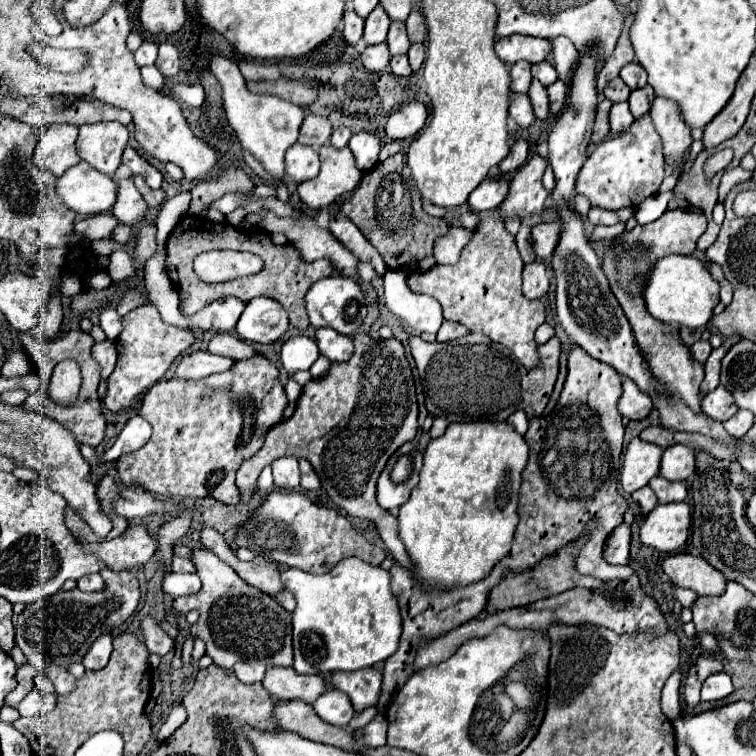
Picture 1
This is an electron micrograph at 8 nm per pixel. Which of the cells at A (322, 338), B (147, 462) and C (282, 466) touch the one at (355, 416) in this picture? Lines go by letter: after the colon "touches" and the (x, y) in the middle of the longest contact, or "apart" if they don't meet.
A: touches (351, 353)
B: touches (251, 457)
C: touches (284, 455)

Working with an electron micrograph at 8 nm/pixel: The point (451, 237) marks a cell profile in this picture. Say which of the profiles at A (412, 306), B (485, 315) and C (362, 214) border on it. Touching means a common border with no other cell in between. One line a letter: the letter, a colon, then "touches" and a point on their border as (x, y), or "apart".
A: apart
B: touches (460, 252)
C: touches (436, 238)

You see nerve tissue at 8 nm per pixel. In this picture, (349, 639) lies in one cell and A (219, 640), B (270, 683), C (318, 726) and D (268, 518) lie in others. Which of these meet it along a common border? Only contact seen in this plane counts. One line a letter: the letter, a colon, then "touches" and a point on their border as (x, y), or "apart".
A: touches (291, 640)
B: touches (306, 673)
C: apart
D: touches (333, 567)

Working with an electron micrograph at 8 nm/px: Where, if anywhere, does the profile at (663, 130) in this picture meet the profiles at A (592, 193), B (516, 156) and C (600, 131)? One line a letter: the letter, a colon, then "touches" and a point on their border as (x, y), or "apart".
A: touches (658, 135)
B: apart
C: apart

